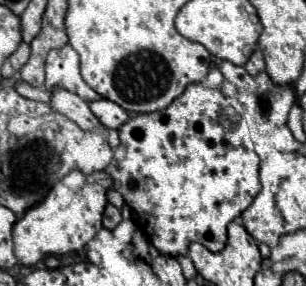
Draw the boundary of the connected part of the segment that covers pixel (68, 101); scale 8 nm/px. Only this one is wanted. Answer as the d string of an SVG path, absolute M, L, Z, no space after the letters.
M65 88L51 90L51 106L55 112L65 114L75 124L79 124L81 130L105 130L95 114L89 110L89 104Z

